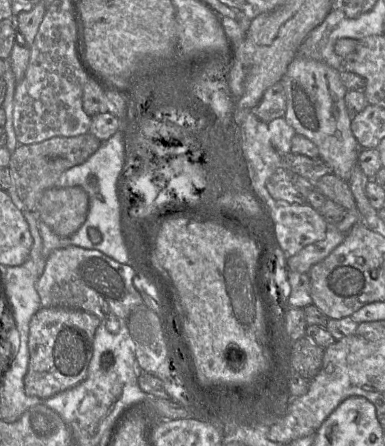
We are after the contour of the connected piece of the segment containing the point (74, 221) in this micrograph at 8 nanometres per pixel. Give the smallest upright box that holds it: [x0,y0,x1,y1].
[37,186,88,237]

